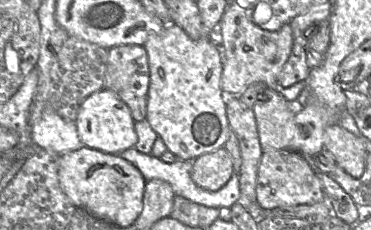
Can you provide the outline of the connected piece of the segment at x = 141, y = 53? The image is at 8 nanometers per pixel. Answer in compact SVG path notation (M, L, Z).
M143 46L108 49L104 87L127 104L134 121L146 119L149 79L148 56Z

